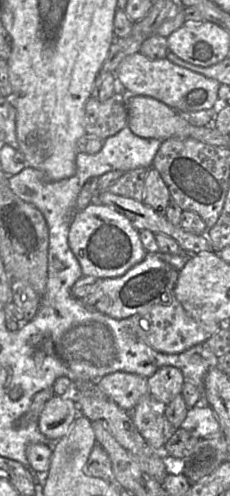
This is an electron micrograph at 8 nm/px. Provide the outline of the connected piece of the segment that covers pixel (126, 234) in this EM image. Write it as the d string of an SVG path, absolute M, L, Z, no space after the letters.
M91 202L81 211L75 211L69 227L68 244L84 276L97 279L116 278L142 262L147 254L139 231L123 214L100 202Z

